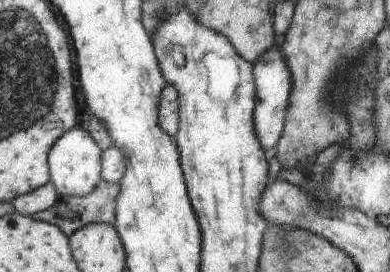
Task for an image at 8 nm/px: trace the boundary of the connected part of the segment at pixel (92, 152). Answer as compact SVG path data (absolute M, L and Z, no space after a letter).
M79 125L57 140L57 144L49 154L49 170L51 181L57 185L61 196L86 197L99 186L103 180L104 151L97 139Z

